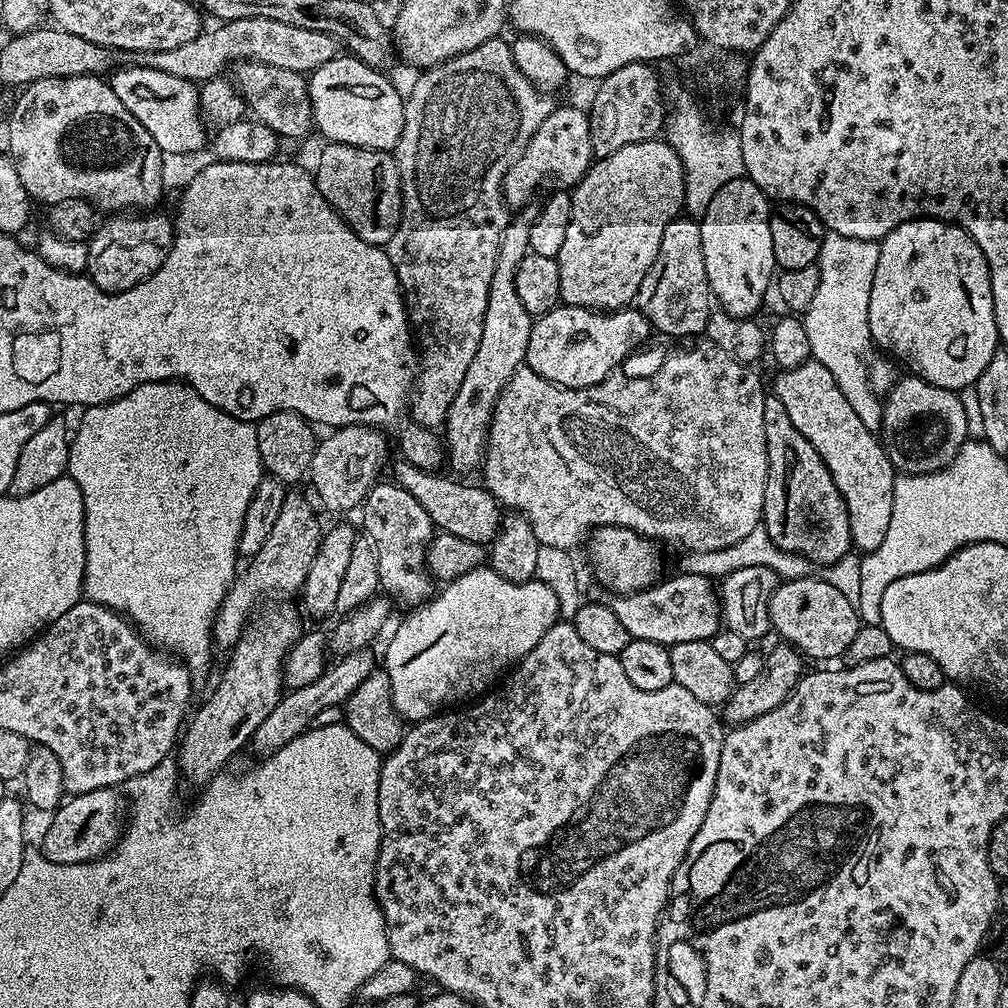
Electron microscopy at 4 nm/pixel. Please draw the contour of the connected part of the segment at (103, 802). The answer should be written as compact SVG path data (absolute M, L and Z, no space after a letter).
M115 787L90 790L86 794L69 795L51 813L44 832L42 854L52 864L91 864L115 845L122 831L122 813L126 804Z

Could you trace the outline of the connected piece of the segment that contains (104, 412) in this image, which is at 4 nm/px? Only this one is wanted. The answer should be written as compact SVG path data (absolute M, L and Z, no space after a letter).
M159 380L158 382L150 382L138 386L134 390L130 390L130 394L126 394L117 400L111 400L108 404L93 404L85 407L84 412L80 416L80 425L75 425L74 435L71 437L68 445L68 470L67 475L72 477L74 482L78 482L78 490L82 490L82 498L84 499L84 545L86 546L86 570L84 571L84 590L83 595L87 599L93 600L95 604L101 604L107 608L112 608L115 612L121 613L128 617L137 628L140 629L140 635L148 641L149 644L157 649L163 650L165 653L171 654L179 658L189 669L204 668L212 660L212 652L214 653L214 641L212 639L212 627L216 621L218 610L222 606L222 602L226 598L226 594L230 590L233 580L236 579L238 571L238 553L240 550L240 535L242 534L242 522L246 518L246 506L250 506L250 498L254 494L254 490L258 490L258 482L264 479L266 473L264 471L264 463L258 454L258 434L256 433L256 424L247 420L239 420L230 414L223 412L218 406L210 406L210 402L206 402L206 398L202 398L202 394L198 394L189 384L183 382L173 382L170 380Z

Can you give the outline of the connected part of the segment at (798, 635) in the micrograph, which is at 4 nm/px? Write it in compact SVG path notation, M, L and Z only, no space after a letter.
M809 574L789 579L785 584L784 581L777 583L768 603L772 632L780 635L784 639L781 641L787 642L809 661L843 657L846 646L850 646L854 634L858 634L862 626L856 605L851 604L837 587L819 575Z

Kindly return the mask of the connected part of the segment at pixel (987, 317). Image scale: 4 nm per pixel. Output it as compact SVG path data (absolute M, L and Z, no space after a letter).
M917 218L890 230L879 246L878 270L874 270L874 286L870 286L868 319L875 347L893 352L888 354L901 365L909 364L915 375L939 388L959 393L961 388L975 385L998 351L992 279L978 242L947 220Z

